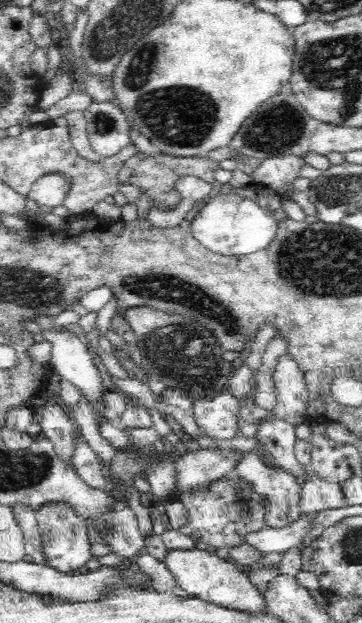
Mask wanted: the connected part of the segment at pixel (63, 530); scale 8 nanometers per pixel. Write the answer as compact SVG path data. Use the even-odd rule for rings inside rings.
M59 501L37 508L36 520L42 537L42 553L46 566L65 574L84 571L87 561L92 557L85 519L77 517L75 510Z

